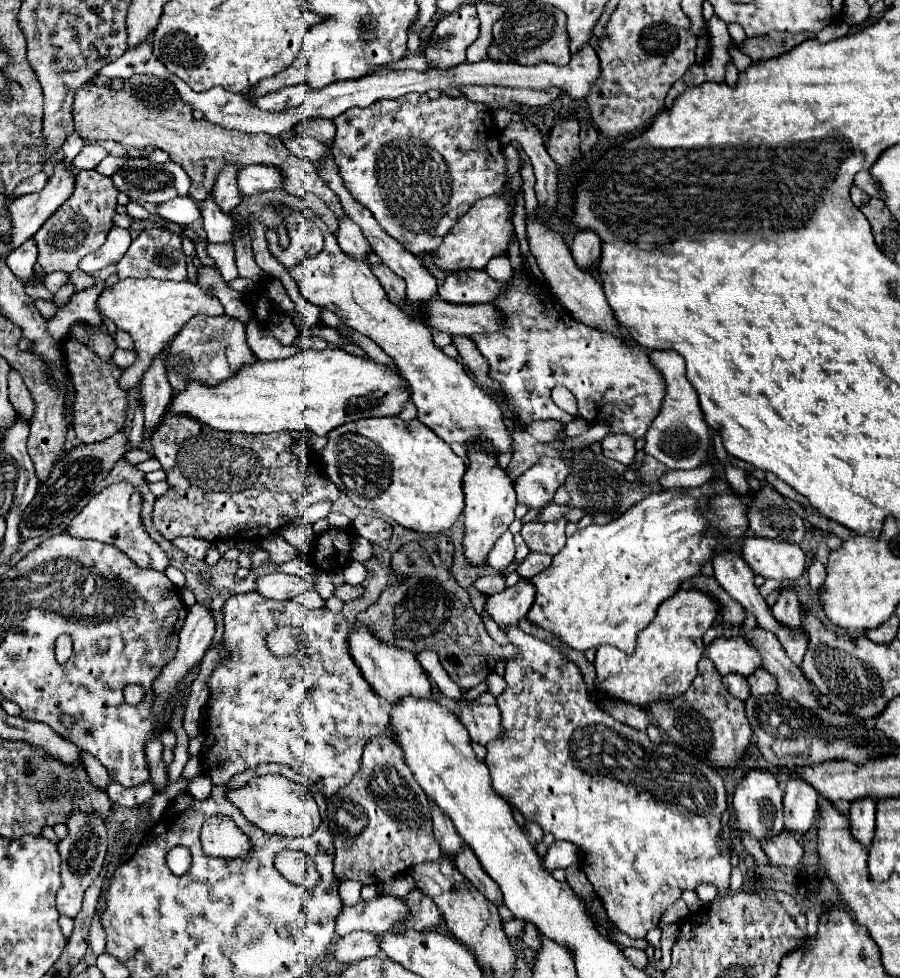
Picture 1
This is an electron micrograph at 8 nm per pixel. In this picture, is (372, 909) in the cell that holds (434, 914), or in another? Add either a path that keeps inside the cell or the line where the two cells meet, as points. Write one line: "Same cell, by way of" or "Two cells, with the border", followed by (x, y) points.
Two cells, with the border (403, 928), (404, 923), (406, 923), (406, 921), (410, 919), (410, 917), (413, 915), (412, 906), (410, 905), (410, 903), (407, 902), (406, 898)

